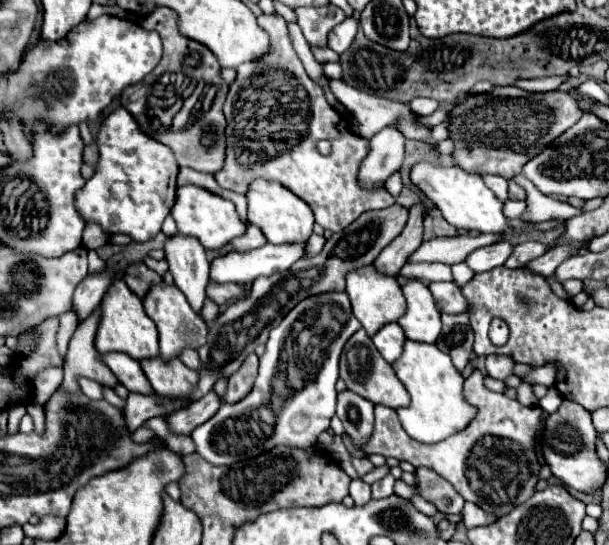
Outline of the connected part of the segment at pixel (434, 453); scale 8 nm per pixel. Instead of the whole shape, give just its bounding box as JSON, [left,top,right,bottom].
[368,370,544,518]

